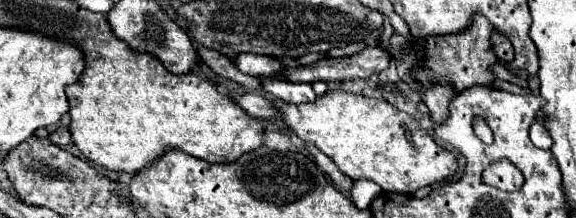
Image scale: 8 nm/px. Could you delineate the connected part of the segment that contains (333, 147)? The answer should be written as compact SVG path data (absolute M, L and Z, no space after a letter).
M331 91L315 103L283 105L283 121L293 133L317 145L353 181L375 181L383 191L415 195L421 187L431 187L457 171L457 157L439 147L411 115L395 109L385 99L367 99L347 91Z

